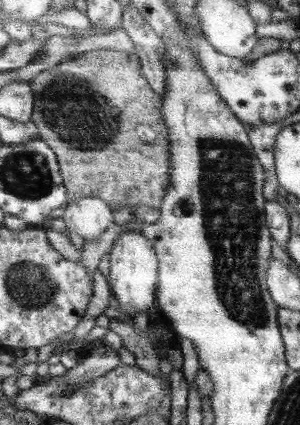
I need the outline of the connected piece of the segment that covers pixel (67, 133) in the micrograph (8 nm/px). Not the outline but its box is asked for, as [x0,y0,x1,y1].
[30,49,173,211]

